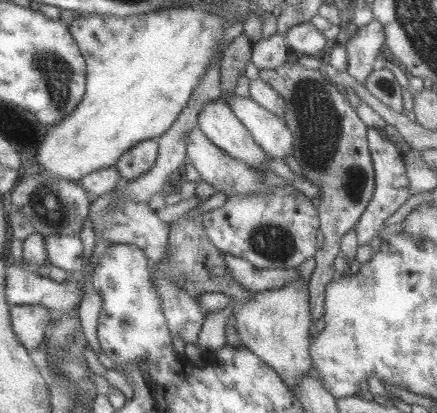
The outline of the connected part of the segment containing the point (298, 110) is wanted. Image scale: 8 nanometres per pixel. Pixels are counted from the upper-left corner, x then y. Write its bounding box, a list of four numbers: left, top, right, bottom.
[260,58,376,324]

